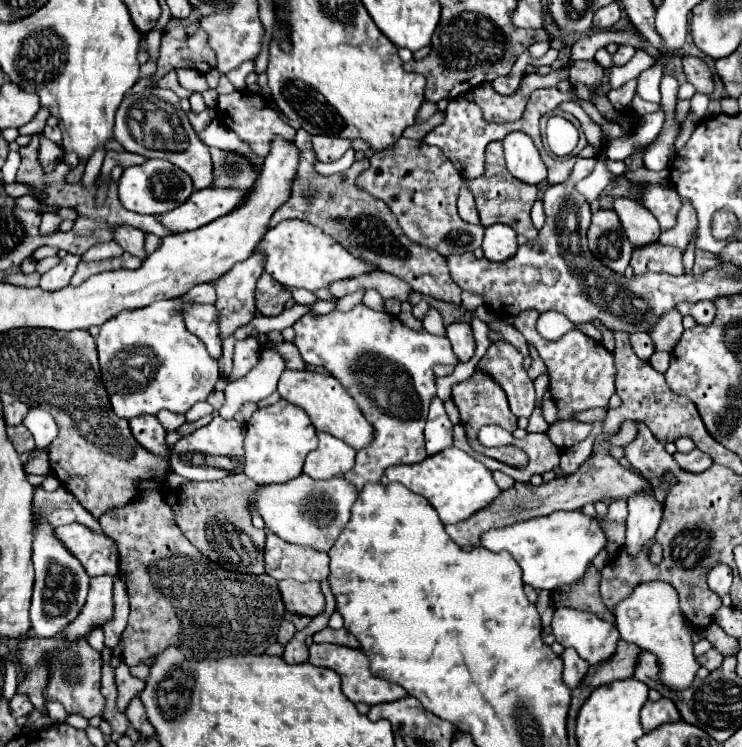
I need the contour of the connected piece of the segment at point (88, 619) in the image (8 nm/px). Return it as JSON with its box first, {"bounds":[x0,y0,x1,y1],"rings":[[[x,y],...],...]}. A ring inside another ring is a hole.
{"bounds":[64,576,114,640],"rings":[[[94,576],[90,578],[90,592],[78,618],[64,628],[68,640],[86,638],[94,626],[102,626],[112,618],[112,586],[114,576]]]}

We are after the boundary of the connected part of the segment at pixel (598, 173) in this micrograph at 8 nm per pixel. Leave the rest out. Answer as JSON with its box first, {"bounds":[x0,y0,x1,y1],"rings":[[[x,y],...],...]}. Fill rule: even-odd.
{"bounds":[576,162,614,204],"rings":[[[596,162],[594,172],[592,172],[590,176],[586,176],[584,180],[580,180],[580,182],[576,184],[576,188],[578,188],[578,190],[586,196],[586,200],[592,204],[592,202],[598,200],[600,194],[608,188],[610,178],[614,178],[614,176],[608,172],[608,168],[604,166],[604,162]]]}

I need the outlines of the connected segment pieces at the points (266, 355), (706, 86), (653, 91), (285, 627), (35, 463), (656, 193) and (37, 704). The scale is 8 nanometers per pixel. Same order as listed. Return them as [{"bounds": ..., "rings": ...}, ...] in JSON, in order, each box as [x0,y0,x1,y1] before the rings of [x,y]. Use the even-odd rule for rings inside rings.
[{"bounds":[218,348,286,420],"rings":[[[274,348],[261,350],[258,364],[240,380],[230,382],[224,390],[226,402],[218,410],[224,420],[232,420],[244,402],[258,402],[277,390],[277,384],[286,365]]]},{"bounds":[682,54,714,94],"rings":[[[686,54],[686,56],[682,56],[682,64],[684,64],[686,80],[696,88],[696,92],[700,92],[700,94],[710,94],[710,92],[714,90],[712,72],[710,72],[708,66],[704,64],[704,60]]]},{"bounds":[636,60,664,104],"rings":[[[658,60],[652,68],[644,70],[640,76],[638,76],[638,88],[636,92],[648,100],[648,102],[654,102],[654,104],[660,104],[660,78],[664,74],[664,66],[662,62]]]},{"bounds":[278,620,296,646],"rings":[[[284,620],[284,622],[280,624],[280,630],[278,630],[278,642],[284,646],[284,644],[294,636],[294,632],[296,632],[294,624],[288,622],[288,620]]]},{"bounds":[24,450,50,476],"rings":[[[44,450],[38,458],[34,458],[30,464],[24,466],[26,472],[32,472],[32,474],[40,474],[40,476],[46,476],[50,472],[50,464],[48,464],[48,450]]]},{"bounds":[642,184,680,230],"rings":[[[646,184],[642,192],[642,204],[648,208],[656,220],[660,222],[662,230],[668,230],[676,222],[676,214],[680,210],[680,196],[674,184]]]},{"bounds":[18,668,48,710],"rings":[[[32,668],[32,672],[26,674],[24,682],[18,684],[18,692],[28,694],[36,710],[46,708],[46,702],[42,698],[42,688],[46,686],[46,680],[48,680],[48,670],[46,668]]]}]

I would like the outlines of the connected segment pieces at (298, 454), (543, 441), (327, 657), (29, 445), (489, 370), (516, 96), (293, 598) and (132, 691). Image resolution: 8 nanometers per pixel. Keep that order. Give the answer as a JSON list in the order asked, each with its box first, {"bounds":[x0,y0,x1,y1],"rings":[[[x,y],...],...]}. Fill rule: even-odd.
[{"bounds":[244,400,318,484],"rings":[[[278,400],[272,406],[256,410],[250,422],[246,424],[244,474],[258,484],[288,482],[302,474],[304,458],[316,446],[318,446],[316,428],[312,426],[306,412],[286,400]]]},{"bounds":[470,434,562,480],"rings":[[[528,434],[524,440],[514,440],[514,442],[510,440],[510,444],[516,444],[518,448],[522,448],[526,452],[528,464],[524,468],[500,464],[492,458],[478,454],[478,452],[472,452],[470,456],[476,458],[478,462],[482,462],[488,470],[500,470],[500,472],[512,476],[514,480],[530,480],[532,474],[544,474],[546,470],[554,470],[560,464],[562,450],[550,442],[548,434]]]},{"bounds":[308,644,406,706],"rings":[[[312,644],[308,648],[308,662],[314,666],[324,666],[324,668],[332,668],[340,674],[342,678],[342,692],[348,700],[356,702],[366,702],[368,706],[380,704],[380,702],[392,702],[392,700],[400,700],[406,696],[406,690],[400,688],[398,684],[392,684],[388,680],[380,680],[378,676],[374,676],[368,668],[368,658],[364,656],[362,650],[358,648],[348,648],[348,646],[336,646],[336,644]]]},{"bounds":[6,424,36,454],"rings":[[[22,424],[20,426],[8,426],[6,434],[8,434],[8,438],[10,438],[10,442],[12,442],[12,446],[16,448],[18,454],[28,452],[28,450],[32,450],[36,446],[34,440],[32,440],[32,434]]]},{"bounds":[476,342,536,418],"rings":[[[492,342],[476,370],[492,376],[492,380],[500,384],[500,388],[508,396],[514,416],[530,418],[536,402],[534,382],[530,380],[528,370],[522,364],[522,354],[510,342]]]},{"bounds":[474,68,574,122],"rings":[[[562,68],[562,70],[552,70],[550,74],[542,76],[542,74],[528,74],[520,88],[510,94],[510,96],[502,96],[498,94],[492,84],[480,84],[480,88],[474,88],[474,96],[476,96],[476,104],[482,108],[484,118],[492,120],[492,122],[514,122],[522,116],[524,106],[528,104],[528,98],[534,90],[538,88],[556,88],[558,82],[566,82],[566,86],[574,86],[570,82],[570,70]]]},{"bounds":[278,580,324,618],"rings":[[[280,580],[278,588],[286,604],[286,610],[290,612],[312,618],[324,610],[324,594],[320,590],[320,582]]]},{"bounds":[116,660,144,712],"rings":[[[120,660],[118,668],[116,668],[116,686],[118,686],[118,708],[124,712],[128,702],[144,688],[144,682],[140,678],[132,676],[128,664],[124,664],[124,660]]]}]

